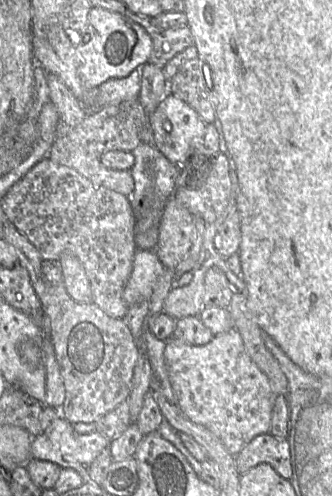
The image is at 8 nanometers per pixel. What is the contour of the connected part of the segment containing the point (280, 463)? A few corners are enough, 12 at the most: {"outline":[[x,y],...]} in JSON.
{"outline":[[267,432],[236,456],[241,475],[262,463],[292,478],[288,439]]}

